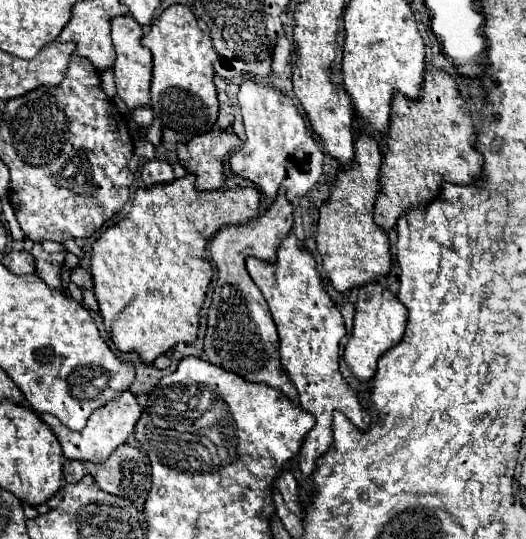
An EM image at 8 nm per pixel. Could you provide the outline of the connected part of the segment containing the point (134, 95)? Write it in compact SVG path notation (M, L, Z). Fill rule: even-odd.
M132 16L112 18L110 24L112 24L112 42L116 50L116 60L114 60L116 92L130 110L136 106L146 106L150 102L148 92L150 92L150 78L152 78L152 56L150 56L150 50L140 44L142 26L136 24Z

